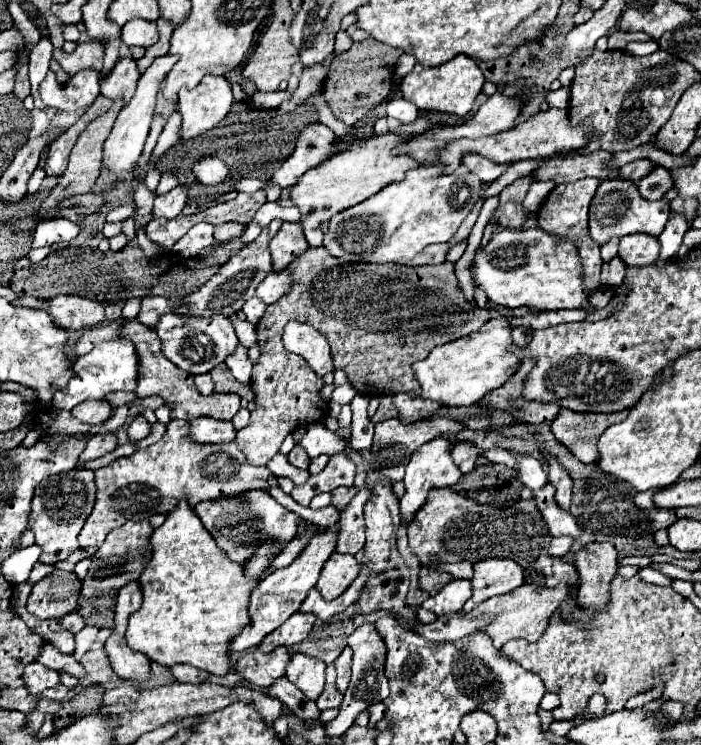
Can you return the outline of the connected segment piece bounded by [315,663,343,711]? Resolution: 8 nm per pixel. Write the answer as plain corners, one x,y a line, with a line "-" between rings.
329,663
327,665
327,681
325,681
325,689
323,693
319,695
319,699
315,701
317,707
323,711
323,709
329,709
329,707
339,707
343,703
343,695
337,691
335,687
335,667

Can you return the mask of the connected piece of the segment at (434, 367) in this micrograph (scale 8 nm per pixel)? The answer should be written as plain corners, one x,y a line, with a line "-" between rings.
503,315
487,321
479,331
435,347
427,359
413,365
415,379
421,385
421,399
431,399
443,407
461,407
479,403
487,391
501,387
517,369
517,357
507,351
511,329

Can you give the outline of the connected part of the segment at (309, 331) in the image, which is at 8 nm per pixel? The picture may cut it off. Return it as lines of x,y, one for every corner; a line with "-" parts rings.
289,321
283,331
283,345
287,351
301,355
317,377
333,371
329,345
311,325

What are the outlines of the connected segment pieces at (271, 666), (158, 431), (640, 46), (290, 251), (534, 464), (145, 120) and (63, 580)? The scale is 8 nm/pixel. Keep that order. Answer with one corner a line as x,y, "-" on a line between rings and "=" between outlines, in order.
275,647
271,653
251,651
237,659
233,673
257,687
269,687
275,679
283,677
285,665
289,663
287,647
=
155,423
155,425
151,427
149,437
145,437
145,439
141,439
141,441
133,441
131,445
133,445
135,449
145,449
145,447
153,445
157,439
161,439
161,437
163,437
163,433
165,433
165,425
163,425
163,423
=
657,41
647,42
630,42
626,47
626,51
636,56
649,55
659,49
=
283,223
279,233
271,239
269,251
273,257
273,271
283,271
293,257
301,255
307,249
303,229
299,223
=
509,451
509,453
517,461
517,473
519,473
519,479
521,479
521,483
525,487
537,491
537,489
541,489
547,483
547,475
541,469
541,461
539,459
523,455
523,453
517,453
517,451
=
169,55
157,57
157,59
151,63
151,67
141,75
139,85
137,85
137,91
135,91
135,95
133,95
133,101
129,101
129,105
121,109
121,113
119,113
115,125
113,125
113,131
111,131
111,135
107,137
105,147
103,147
103,169
105,169
109,175
121,177
125,171
135,171
135,169
137,169
137,163
139,163
143,145
145,145
147,135
149,135
149,125
151,125
153,109
155,109
155,95
157,95
157,91
159,91
161,77
163,77
165,73
169,73
169,67
173,67
173,61
177,61
177,57
169,57
=
53,571
31,589
27,611
39,619
59,619
77,607
77,589
81,581
69,571

